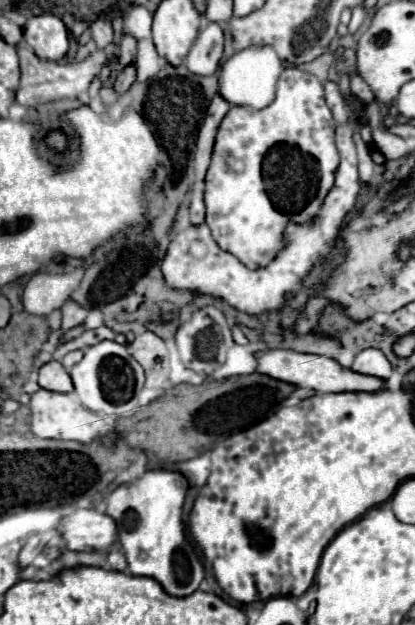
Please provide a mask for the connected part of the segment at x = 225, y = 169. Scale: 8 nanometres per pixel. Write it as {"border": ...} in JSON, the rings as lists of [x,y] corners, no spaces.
{"border":[[[286,67],[278,79],[276,99],[260,111],[246,107],[230,107],[220,123],[212,163],[206,175],[204,203],[206,225],[212,231],[220,249],[238,257],[248,269],[266,267],[286,247],[284,231],[288,223],[314,221],[340,165],[338,149],[334,143],[334,119],[324,99],[322,83],[306,71]]]}

